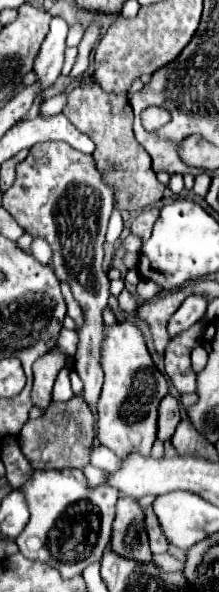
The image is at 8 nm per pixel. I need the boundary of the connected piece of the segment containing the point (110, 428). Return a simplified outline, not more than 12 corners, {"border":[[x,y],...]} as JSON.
{"border":[[132,323],[108,327],[96,439],[148,455],[168,393]]}

